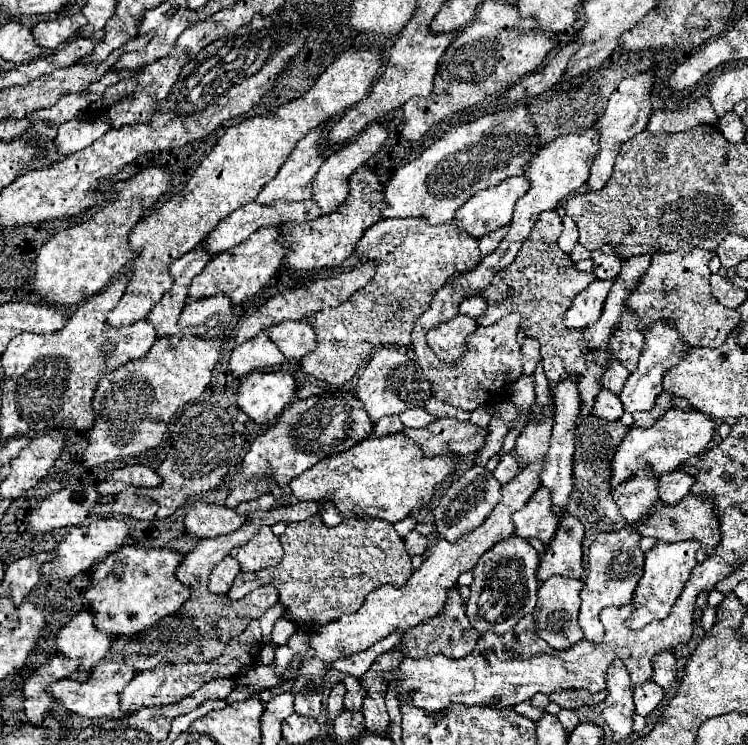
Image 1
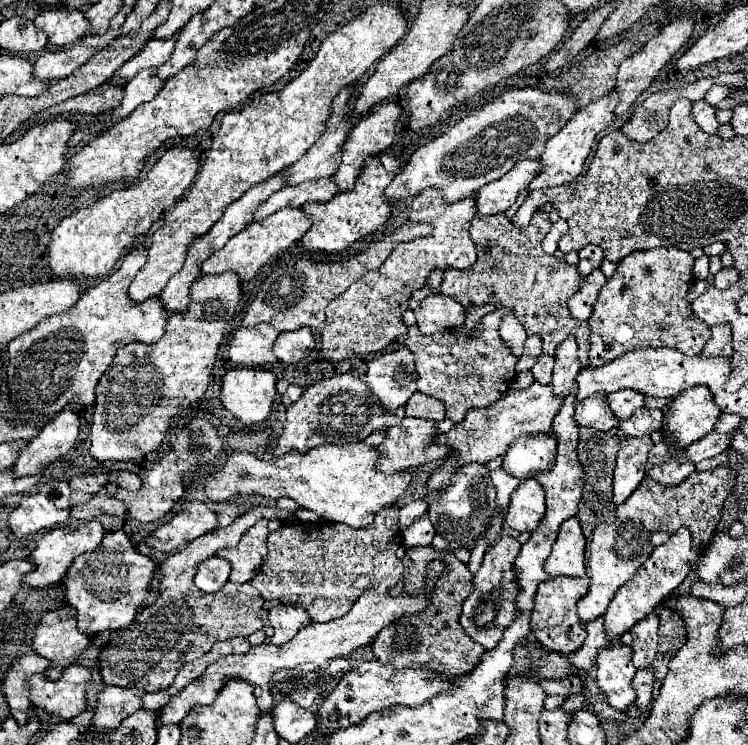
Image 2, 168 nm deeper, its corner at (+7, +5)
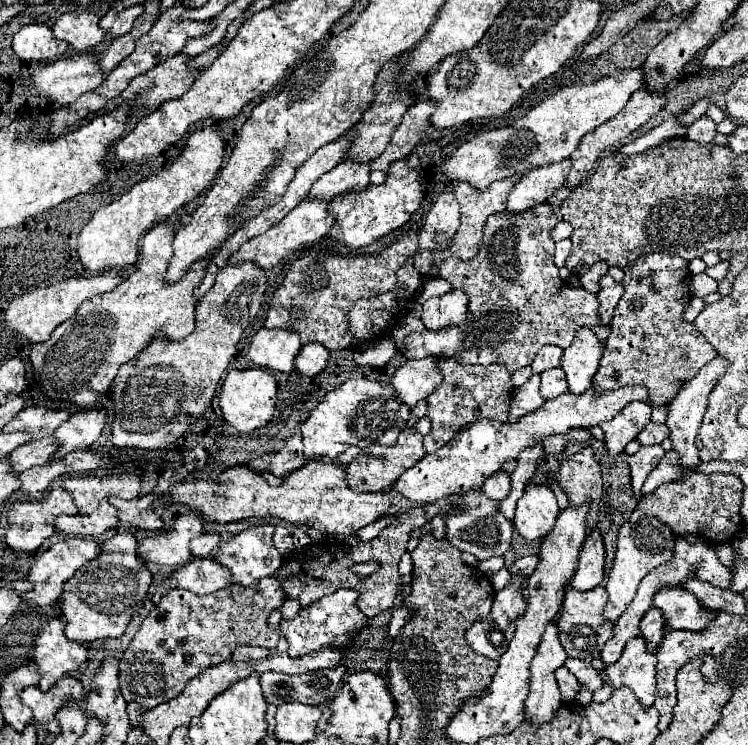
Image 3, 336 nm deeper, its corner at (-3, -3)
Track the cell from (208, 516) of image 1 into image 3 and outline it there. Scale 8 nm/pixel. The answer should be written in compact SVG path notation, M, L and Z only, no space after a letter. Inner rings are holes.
M195 511L181 513L173 519L171 525L163 527L161 533L145 537L137 545L137 557L141 561L151 561L169 567L185 565L193 559L187 545L193 537L199 537L201 533L203 533L203 521L199 513Z

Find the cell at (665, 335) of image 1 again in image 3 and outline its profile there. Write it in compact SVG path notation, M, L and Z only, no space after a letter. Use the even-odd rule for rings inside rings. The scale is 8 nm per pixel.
M633 401L625 405L611 421L601 423L605 437L603 443L611 457L623 453L625 445L637 437L637 433L651 421L651 407L643 401Z

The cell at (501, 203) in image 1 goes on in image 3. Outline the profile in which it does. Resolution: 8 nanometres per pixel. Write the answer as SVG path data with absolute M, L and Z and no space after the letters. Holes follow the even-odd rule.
M563 159L539 169L531 169L527 177L523 177L511 191L507 201L507 211L525 211L539 203L545 203L559 187L565 185L567 173L571 169L571 161Z

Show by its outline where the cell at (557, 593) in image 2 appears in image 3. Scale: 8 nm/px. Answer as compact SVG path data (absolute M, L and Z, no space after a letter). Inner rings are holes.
M601 585L591 591L575 591L573 587L567 589L563 601L563 615L559 619L559 639L569 657L593 661L601 655L603 645L613 635L613 623L603 617L605 603L607 603L607 591Z

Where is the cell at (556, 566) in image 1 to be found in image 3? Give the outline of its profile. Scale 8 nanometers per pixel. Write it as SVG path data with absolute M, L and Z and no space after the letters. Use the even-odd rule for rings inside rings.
M595 529L581 547L579 565L571 579L571 587L579 591L589 591L601 585L603 575L605 575L605 547L601 533Z

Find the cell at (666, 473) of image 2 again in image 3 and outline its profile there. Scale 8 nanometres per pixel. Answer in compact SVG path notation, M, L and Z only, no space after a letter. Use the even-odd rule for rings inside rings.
M715 357L711 363L707 363L691 381L687 381L687 385L683 385L683 389L679 391L679 397L675 397L675 401L669 405L669 419L667 419L667 427L671 429L671 441L673 441L673 449L681 455L683 465L693 471L695 465L699 463L699 453L695 447L695 437L697 437L697 429L701 425L703 413L705 413L705 405L707 405L707 395L711 393L715 381L723 375L723 369L727 367L727 361L723 361L723 357Z

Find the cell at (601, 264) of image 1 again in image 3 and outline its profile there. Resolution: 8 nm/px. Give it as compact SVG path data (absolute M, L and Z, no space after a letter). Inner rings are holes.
M595 263L583 277L581 277L581 283L583 283L583 289L589 291L589 293L597 293L599 291L599 279L603 275L607 275L607 265L603 263Z

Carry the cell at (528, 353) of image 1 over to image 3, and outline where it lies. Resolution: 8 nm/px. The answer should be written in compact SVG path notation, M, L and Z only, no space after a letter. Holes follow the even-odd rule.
M543 345L539 349L539 353L535 355L535 361L533 361L533 373L543 373L545 369L551 369L551 367L559 367L561 365L561 355L563 355L563 349L557 347L557 345Z

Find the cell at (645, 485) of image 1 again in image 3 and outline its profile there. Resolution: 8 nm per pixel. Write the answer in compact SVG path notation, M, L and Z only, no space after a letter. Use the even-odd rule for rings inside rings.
M653 445L653 447L641 447L635 455L629 457L629 467L631 467L631 479L633 479L633 493L639 499L641 497L641 487L645 483L645 479L649 477L649 473L657 467L657 463L663 459L665 451L661 445Z

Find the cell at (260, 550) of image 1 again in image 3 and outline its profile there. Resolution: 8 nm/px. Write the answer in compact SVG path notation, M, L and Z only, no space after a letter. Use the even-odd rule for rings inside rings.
M273 525L249 527L241 533L237 533L235 537L223 541L213 559L231 571L233 583L237 583L241 587L253 587L259 579L271 577L271 573L275 573L279 569L279 563L283 563L283 557L273 547L273 531L275 531Z

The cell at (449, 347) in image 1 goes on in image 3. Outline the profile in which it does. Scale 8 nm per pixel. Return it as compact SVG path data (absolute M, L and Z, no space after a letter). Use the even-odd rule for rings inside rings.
M451 289L445 295L431 297L423 303L421 321L427 329L437 331L447 325L461 325L465 323L467 315L467 293L461 289Z

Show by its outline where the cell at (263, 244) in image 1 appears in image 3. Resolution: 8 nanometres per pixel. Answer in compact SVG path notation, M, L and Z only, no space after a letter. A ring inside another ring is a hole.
M315 199L315 201L301 201L289 215L283 217L281 223L273 225L269 231L249 239L247 243L241 245L241 249L229 259L229 263L241 263L241 261L253 261L263 269L273 269L289 251L299 249L307 243L315 243L321 237L325 237L333 225L335 217L327 209L327 201Z

